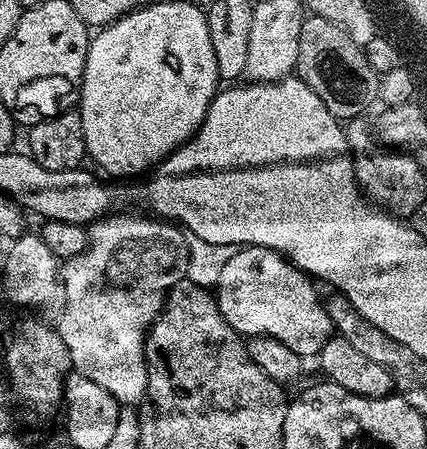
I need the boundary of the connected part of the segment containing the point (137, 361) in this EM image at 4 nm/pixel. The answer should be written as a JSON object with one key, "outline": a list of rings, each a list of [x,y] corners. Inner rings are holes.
{"outline":[[[115,213],[91,222],[87,249],[63,262],[66,307],[58,328],[62,343],[66,343],[66,351],[70,351],[73,370],[98,383],[98,387],[106,390],[121,406],[136,407],[148,396],[144,339],[164,308],[166,294],[172,290],[174,283],[185,280],[190,241],[185,230],[171,221],[152,215],[143,217],[140,213]]]}

